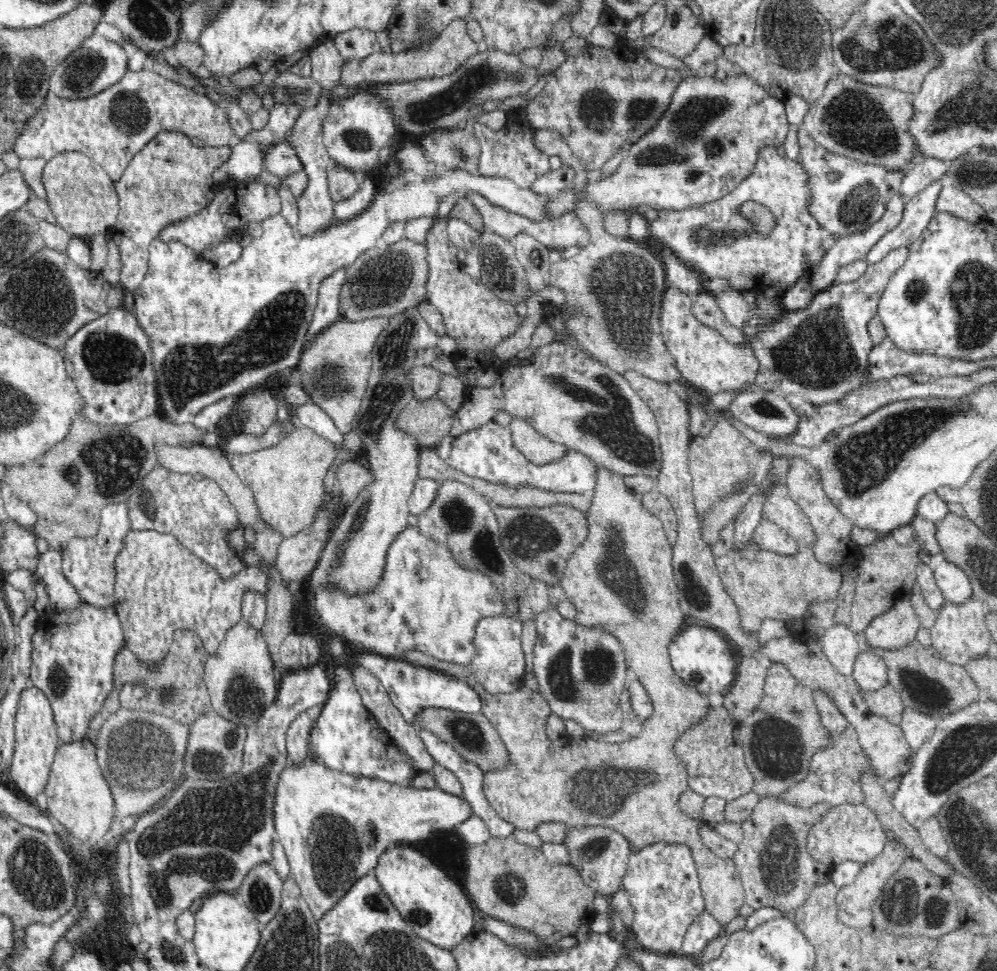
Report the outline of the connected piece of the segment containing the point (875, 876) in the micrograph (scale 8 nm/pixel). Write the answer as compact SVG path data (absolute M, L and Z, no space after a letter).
M896 837L887 840L882 852L870 864L864 864L863 870L857 874L856 879L849 886L839 888L837 895L837 908L839 919L852 929L867 929L873 924L873 907L876 900L883 894L888 880L901 868L906 858L912 858L910 852Z

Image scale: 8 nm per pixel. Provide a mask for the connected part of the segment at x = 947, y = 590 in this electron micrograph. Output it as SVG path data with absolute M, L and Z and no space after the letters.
M944 559L934 568L933 573L946 601L961 605L972 597L973 588L970 579L956 564Z

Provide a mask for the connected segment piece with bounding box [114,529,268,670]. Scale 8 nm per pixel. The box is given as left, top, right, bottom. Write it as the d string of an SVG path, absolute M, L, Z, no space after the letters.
M131 529L124 538L124 546L116 556L116 582L114 596L116 614L120 617L124 631L125 646L131 650L147 670L156 668L168 654L174 633L178 629L191 630L202 639L204 648L213 655L230 626L242 618L242 598L248 590L266 595L268 573L256 566L244 568L229 579L222 579L216 569L195 556L177 538L154 530L138 531Z

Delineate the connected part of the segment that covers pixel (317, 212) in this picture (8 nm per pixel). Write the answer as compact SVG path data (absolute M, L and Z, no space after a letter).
M332 93L320 95L317 103L313 107L304 109L300 118L290 128L290 131L284 134L284 138L280 138L280 141L286 141L286 143L290 143L296 149L296 153L298 153L298 157L302 161L302 167L304 167L303 172L306 172L306 175L308 175L306 191L297 199L299 219L296 227L301 234L309 234L309 236L318 234L320 230L324 230L326 226L334 223L333 206L335 202L330 197L330 190L327 183L327 169L334 161L330 158L326 150L326 145L324 144L322 124L326 120L326 114L330 112L330 106L336 100L336 98L332 98Z

